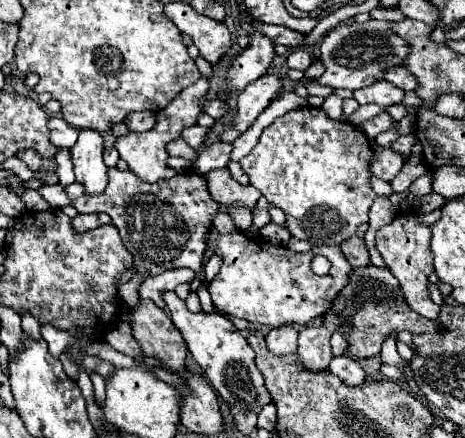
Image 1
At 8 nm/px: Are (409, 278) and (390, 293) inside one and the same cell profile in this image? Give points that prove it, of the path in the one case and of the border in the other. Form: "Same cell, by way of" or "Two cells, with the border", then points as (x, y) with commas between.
Two cells, with the border (388, 267), (391, 268), (394, 277), (400, 282), (401, 290), (408, 305), (414, 311), (420, 312), (420, 315), (428, 319), (438, 320)

